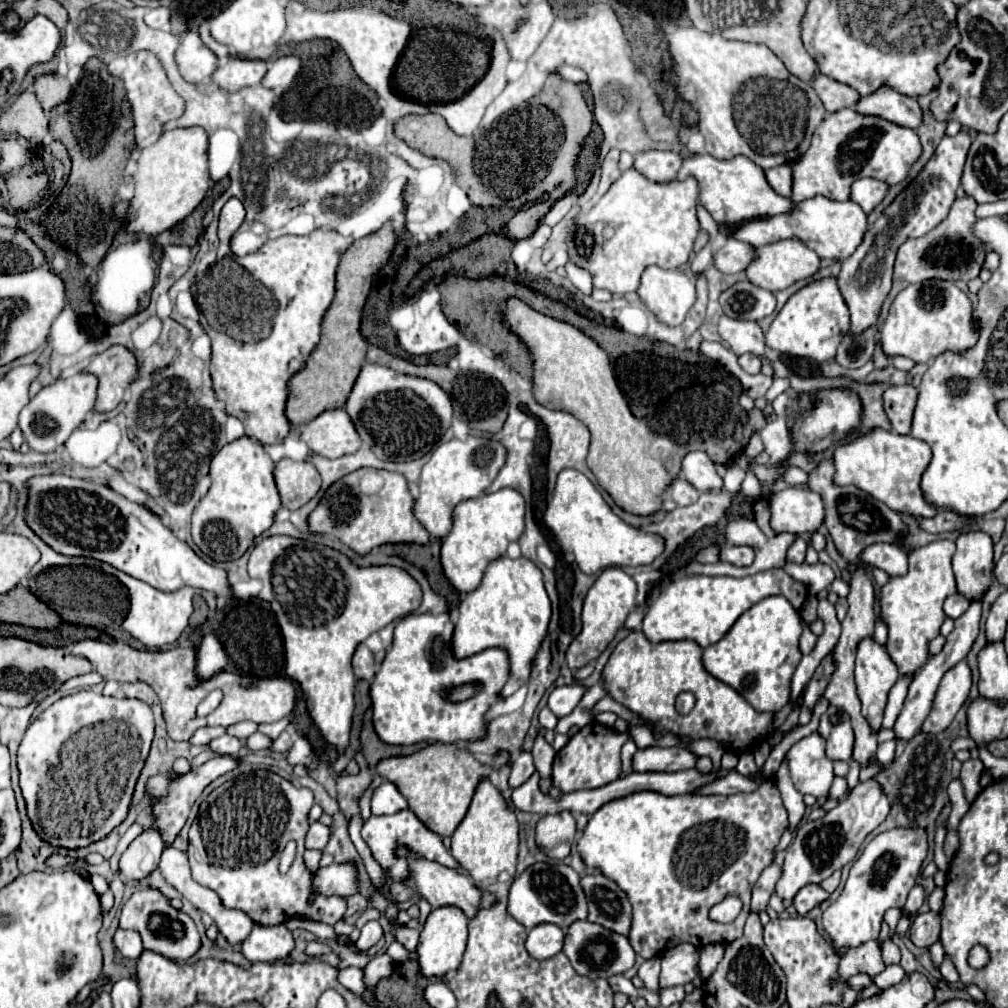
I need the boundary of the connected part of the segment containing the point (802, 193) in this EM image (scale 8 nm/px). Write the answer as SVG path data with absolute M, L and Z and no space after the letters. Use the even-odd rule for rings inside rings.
M852 108L838 110L836 114L828 114L828 118L818 126L808 152L802 154L802 158L792 164L792 172L794 172L792 200L802 202L802 200L808 200L814 196L826 196L830 200L844 202L844 200L850 200L850 186L858 178L876 178L890 186L894 186L894 182L900 184L900 178L904 178L904 170L908 176L910 168L921 153L922 146L918 134L914 130L896 126L892 122L884 122L882 118L876 118L876 116L862 116L862 114L854 112Z

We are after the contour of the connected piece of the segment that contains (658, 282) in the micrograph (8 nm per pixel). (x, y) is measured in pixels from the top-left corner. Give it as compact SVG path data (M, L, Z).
M648 266L638 288L640 300L668 326L678 326L696 302L694 280L680 270Z

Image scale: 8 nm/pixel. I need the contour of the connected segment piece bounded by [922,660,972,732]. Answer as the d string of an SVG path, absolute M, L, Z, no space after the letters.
M966 660L952 666L940 680L932 712L924 722L922 730L942 732L956 716L960 706L968 700L972 686L972 670Z

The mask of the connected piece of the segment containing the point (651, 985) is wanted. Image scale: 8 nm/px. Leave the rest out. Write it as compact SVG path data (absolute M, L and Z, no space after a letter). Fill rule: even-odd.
M660 956L644 960L644 964L638 968L638 976L642 978L644 986L650 992L658 992L658 974L660 974Z

